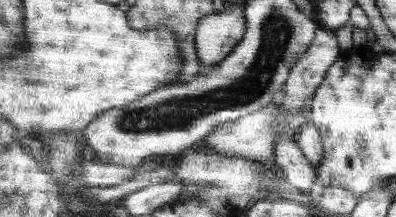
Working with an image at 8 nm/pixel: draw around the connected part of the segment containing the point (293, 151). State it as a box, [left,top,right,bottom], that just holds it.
[274,134,317,193]

